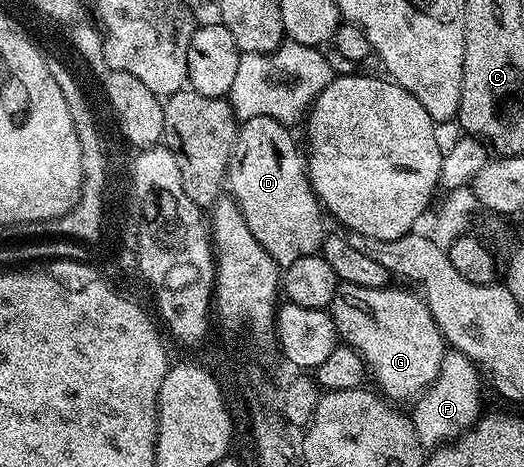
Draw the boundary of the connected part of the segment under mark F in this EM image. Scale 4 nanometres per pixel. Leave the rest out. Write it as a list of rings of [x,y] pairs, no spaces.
[[[449,350],[445,352],[438,377],[428,390],[419,396],[410,413],[412,426],[423,448],[434,449],[464,434],[476,423],[482,413],[481,372],[475,363],[462,353]]]

